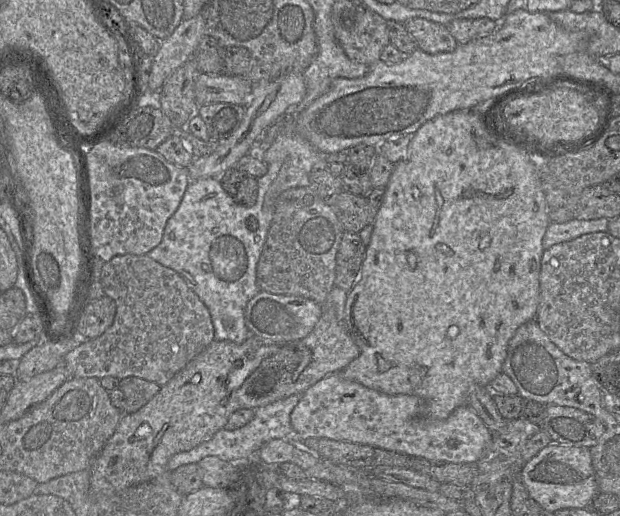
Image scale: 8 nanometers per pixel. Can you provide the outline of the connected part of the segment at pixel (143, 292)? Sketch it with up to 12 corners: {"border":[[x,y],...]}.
{"border":[[147,254],[105,262],[114,322],[60,365],[163,386],[214,340],[208,308]]}

